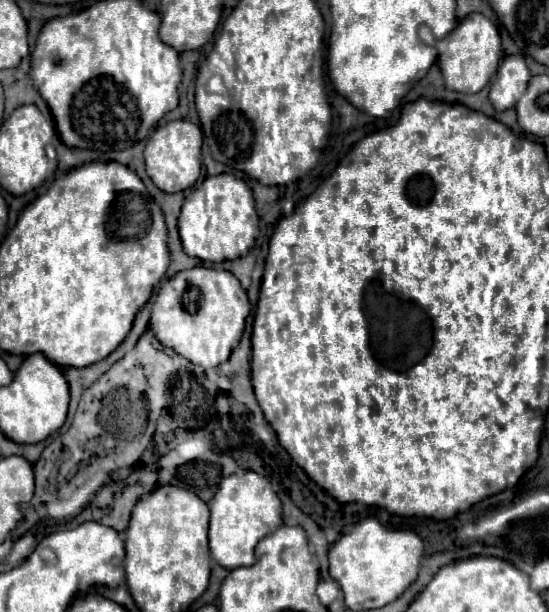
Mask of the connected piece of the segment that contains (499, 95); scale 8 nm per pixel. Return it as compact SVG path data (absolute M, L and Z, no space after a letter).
M520 54L506 56L500 64L500 72L496 74L492 86L490 86L490 102L496 110L506 110L516 104L516 100L524 94L528 80L530 80L530 70Z

